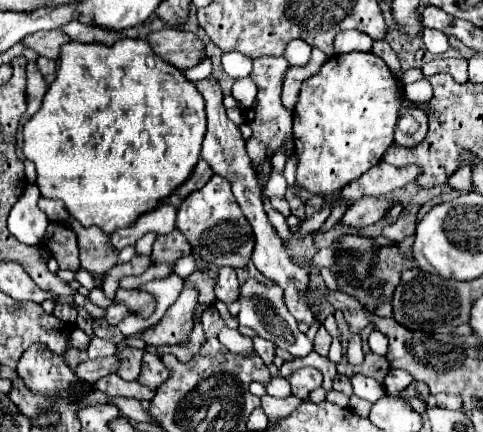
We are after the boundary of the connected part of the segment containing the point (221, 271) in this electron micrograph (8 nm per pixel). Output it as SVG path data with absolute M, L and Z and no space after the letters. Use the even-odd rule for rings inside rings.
M218 268L216 270L216 298L222 302L234 302L238 296L238 278L234 268Z

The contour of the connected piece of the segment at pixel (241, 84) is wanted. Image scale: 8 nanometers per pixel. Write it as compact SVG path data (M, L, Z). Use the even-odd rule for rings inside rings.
M246 76L246 78L236 78L236 80L234 80L232 96L242 104L242 106L240 106L242 110L252 106L252 102L256 100L256 92L258 92L256 82L254 82L250 76Z

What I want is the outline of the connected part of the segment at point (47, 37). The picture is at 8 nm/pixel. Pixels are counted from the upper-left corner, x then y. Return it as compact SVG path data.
M50 30L50 32L36 32L30 34L22 40L22 44L30 50L34 50L38 56L56 60L60 56L60 46L70 42L70 38L66 34L62 34L60 30Z

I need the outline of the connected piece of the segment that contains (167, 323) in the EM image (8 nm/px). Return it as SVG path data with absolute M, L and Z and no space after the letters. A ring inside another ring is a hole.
M186 286L182 290L180 298L162 316L162 320L156 326L148 328L146 334L138 334L138 338L142 338L146 344L154 344L154 346L166 346L166 344L188 346L190 334L194 328L192 310L196 304L198 304L196 288Z

